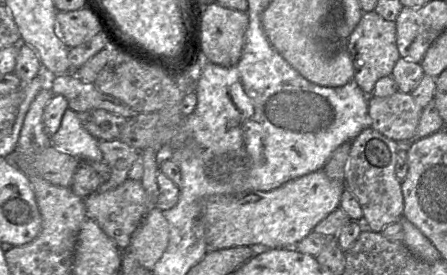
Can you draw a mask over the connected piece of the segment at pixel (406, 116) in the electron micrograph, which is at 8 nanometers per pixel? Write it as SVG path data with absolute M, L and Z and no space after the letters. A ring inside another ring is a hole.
M397 91L391 96L369 98L369 125L382 135L395 140L403 141L414 137L416 128L420 121L423 108L420 108L410 93Z

